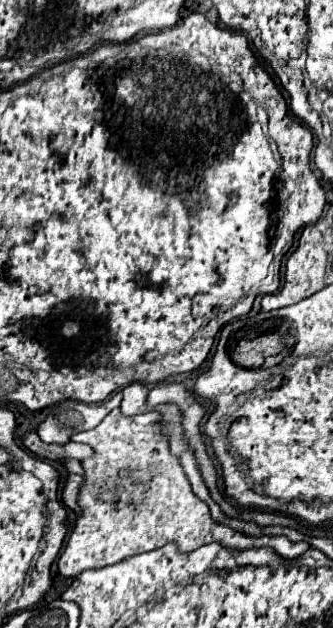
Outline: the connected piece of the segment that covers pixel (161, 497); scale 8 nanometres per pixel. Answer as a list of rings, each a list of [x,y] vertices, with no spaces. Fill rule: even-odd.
[[[115,408],[97,428],[81,432],[85,444],[95,450],[95,456],[81,462],[87,472],[87,482],[79,496],[83,516],[77,518],[67,546],[59,556],[61,576],[75,578],[83,570],[105,568],[123,558],[161,548],[165,544],[175,544],[181,552],[197,550],[209,542],[221,542],[221,546],[229,546],[229,550],[267,546],[287,560],[299,558],[309,550],[307,542],[289,542],[285,536],[249,538],[223,524],[211,522],[207,504],[191,492],[179,460],[169,454],[169,446],[159,434],[159,422],[157,438],[153,438],[153,434],[129,434],[129,430],[121,426],[121,418],[125,416]],[[93,490],[99,492],[99,496],[95,496]],[[105,496],[111,496],[111,500]]]

